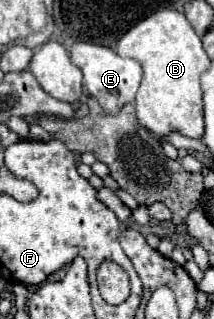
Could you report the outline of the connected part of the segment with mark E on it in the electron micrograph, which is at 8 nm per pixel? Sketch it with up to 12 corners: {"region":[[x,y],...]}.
{"region":[[81,41],[71,63],[105,113],[133,103],[141,65]]}

